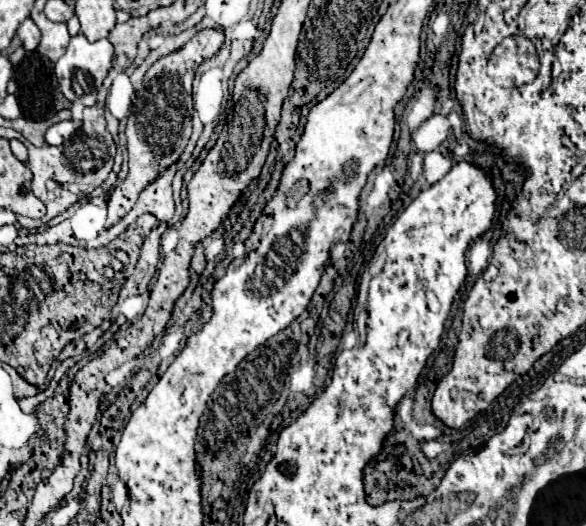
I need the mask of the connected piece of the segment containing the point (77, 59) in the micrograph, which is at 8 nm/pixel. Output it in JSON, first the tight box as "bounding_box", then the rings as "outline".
{"bounding_box":[56,34,114,106],"outline":[[[78,34],[70,40],[66,54],[56,62],[56,76],[62,88],[62,94],[70,102],[80,102],[84,106],[94,106],[96,94],[108,76],[112,68],[112,58],[114,58],[114,46],[104,38],[98,42],[88,42],[84,34]]]}

